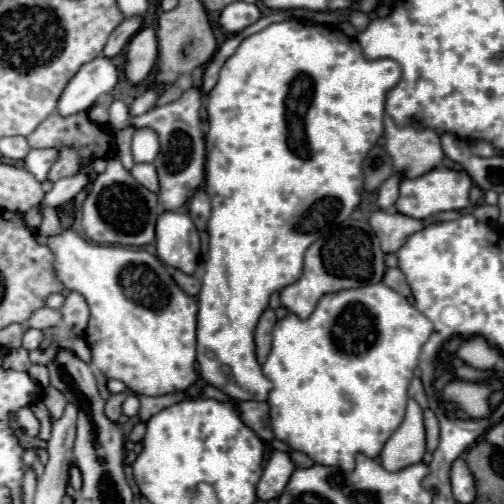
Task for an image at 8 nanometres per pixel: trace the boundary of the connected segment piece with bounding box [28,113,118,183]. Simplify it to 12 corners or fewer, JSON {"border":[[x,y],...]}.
{"border":[[50,115],[28,135],[30,147],[58,149],[48,181],[74,177],[92,159],[118,153],[110,129]]}

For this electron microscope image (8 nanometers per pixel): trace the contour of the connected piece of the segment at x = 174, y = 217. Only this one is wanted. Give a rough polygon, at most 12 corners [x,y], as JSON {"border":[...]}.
{"border":[[186,211],[156,221],[158,259],[194,275],[200,235]]}

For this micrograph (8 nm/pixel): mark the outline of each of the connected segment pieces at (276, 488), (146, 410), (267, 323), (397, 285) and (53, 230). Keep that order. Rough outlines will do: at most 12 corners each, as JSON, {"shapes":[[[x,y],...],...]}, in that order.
{"shapes":[[[272,451],[256,497],[280,497],[294,463],[284,451]],[[200,385],[188,393],[140,397],[140,421],[162,409],[200,395]],[[266,309],[254,329],[256,357],[266,359],[276,313]],[[398,267],[386,269],[382,281],[404,297],[410,295],[406,277]],[[44,207],[40,241],[60,235],[62,227],[54,209]]]}

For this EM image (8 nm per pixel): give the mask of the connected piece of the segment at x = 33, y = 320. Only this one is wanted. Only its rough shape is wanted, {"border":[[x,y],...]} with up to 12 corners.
{"border":[[50,307],[38,309],[26,323],[50,329],[62,321],[62,313]]}

